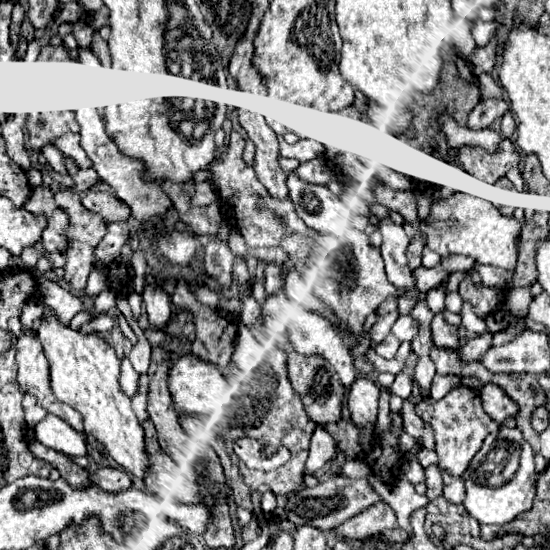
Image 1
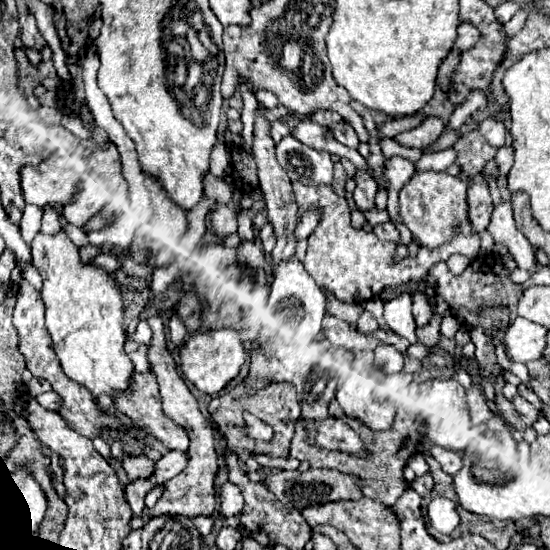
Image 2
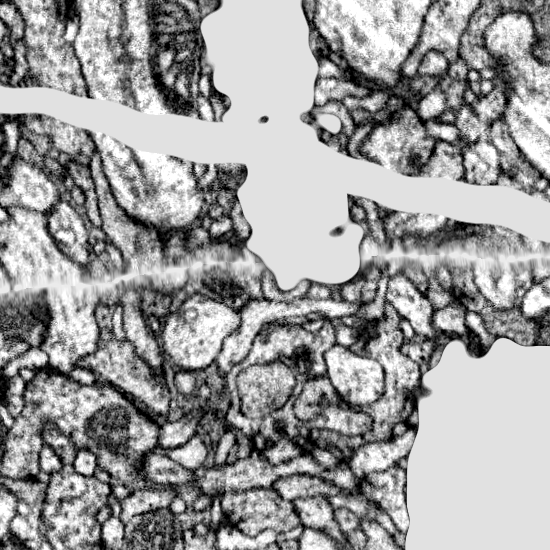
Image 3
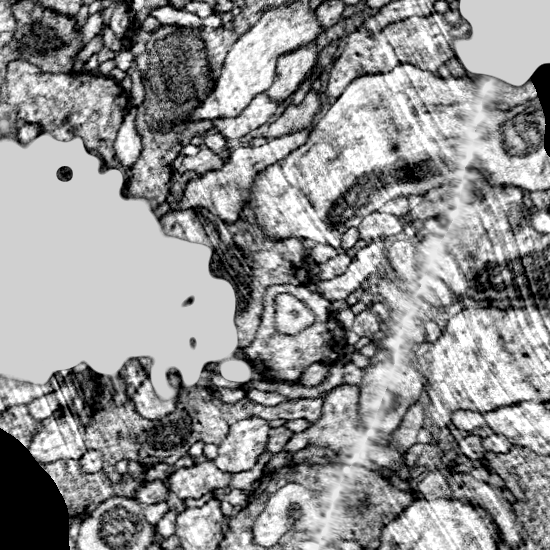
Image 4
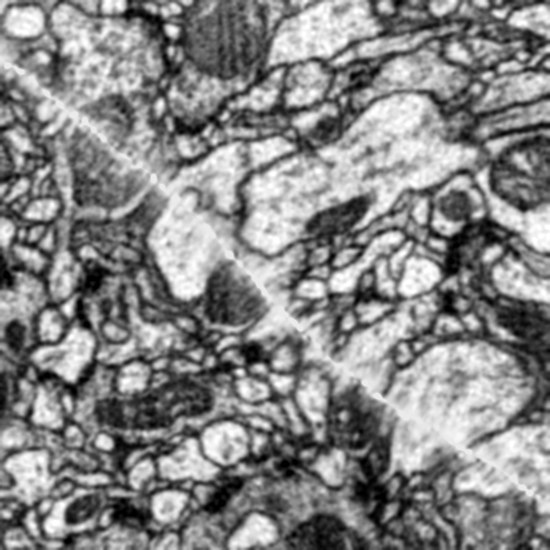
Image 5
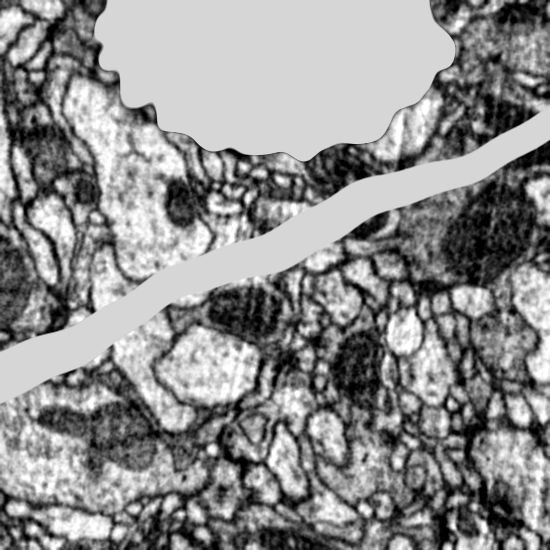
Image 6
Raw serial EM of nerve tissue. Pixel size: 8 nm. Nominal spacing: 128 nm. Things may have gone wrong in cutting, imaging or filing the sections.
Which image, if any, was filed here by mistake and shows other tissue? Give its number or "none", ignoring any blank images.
none

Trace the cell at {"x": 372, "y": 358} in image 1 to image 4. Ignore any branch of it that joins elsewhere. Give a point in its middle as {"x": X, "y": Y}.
{"x": 244, "y": 261}

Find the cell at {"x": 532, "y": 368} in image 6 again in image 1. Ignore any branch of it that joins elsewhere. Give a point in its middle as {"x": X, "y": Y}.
{"x": 531, "y": 352}

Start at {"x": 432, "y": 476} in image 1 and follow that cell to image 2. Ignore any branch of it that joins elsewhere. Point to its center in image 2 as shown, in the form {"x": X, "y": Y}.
{"x": 422, "y": 485}

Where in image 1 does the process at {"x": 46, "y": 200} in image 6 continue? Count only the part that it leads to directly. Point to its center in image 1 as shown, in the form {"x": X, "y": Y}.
{"x": 13, "y": 227}

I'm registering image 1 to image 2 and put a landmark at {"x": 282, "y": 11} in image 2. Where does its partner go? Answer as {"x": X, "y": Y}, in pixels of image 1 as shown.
{"x": 290, "y": 22}

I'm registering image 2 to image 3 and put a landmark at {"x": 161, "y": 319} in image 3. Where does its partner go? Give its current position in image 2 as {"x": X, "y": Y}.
{"x": 184, "y": 345}

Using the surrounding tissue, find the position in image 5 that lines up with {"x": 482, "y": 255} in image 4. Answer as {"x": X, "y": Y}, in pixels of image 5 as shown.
{"x": 474, "y": 292}

